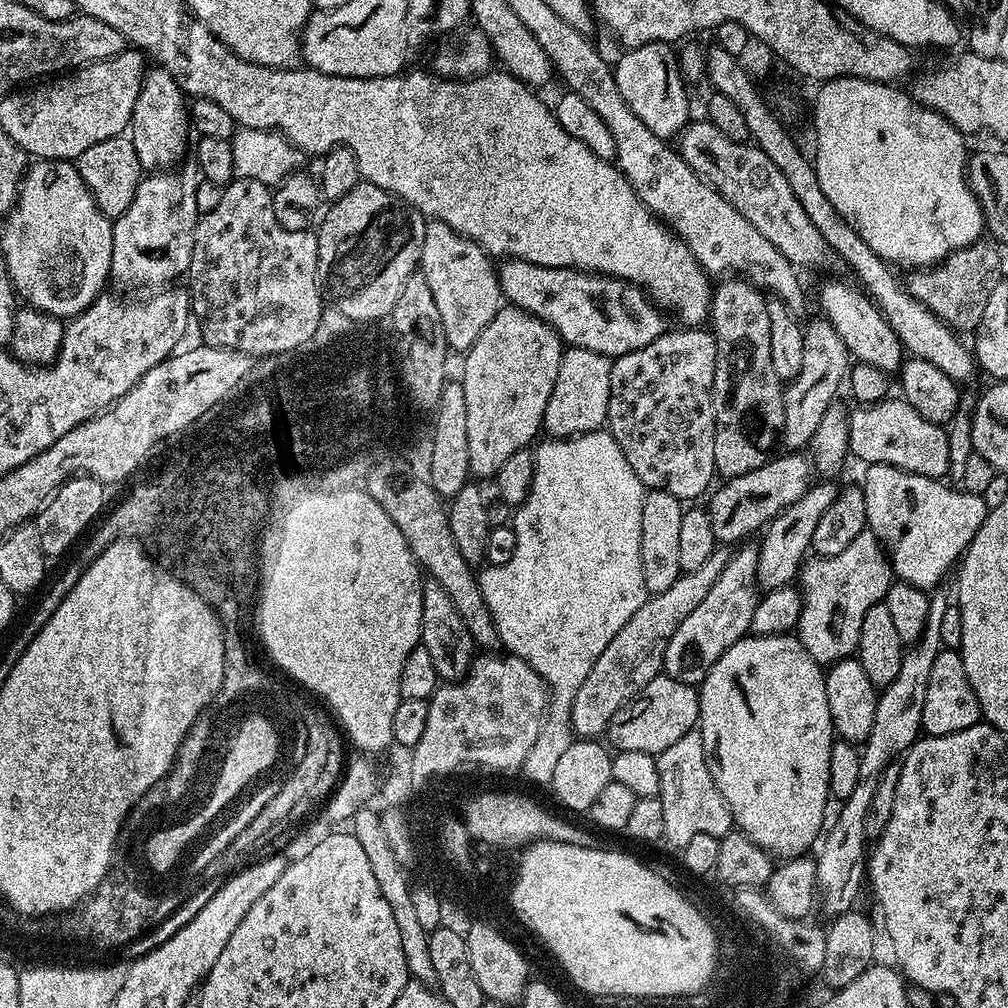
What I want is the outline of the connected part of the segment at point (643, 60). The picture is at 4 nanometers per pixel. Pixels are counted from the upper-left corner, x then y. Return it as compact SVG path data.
M647 44L627 49L623 55L620 61L615 61L614 71L618 90L622 90L622 98L626 98L626 106L630 106L630 110L634 110L634 114L638 114L638 118L642 118L658 138L671 141L679 137L690 123L689 85L680 73L680 62L673 45Z

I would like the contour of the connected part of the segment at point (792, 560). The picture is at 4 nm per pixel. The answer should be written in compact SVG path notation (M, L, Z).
M832 482L813 483L786 510L782 510L763 529L764 541L758 544L758 570L756 571L756 583L764 592L772 592L775 588L791 585L797 579L798 573L809 555L814 530L821 520L822 514L826 514L826 506L834 502L838 491L837 485Z

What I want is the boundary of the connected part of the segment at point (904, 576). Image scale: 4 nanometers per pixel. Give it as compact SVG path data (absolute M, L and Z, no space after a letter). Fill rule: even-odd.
M869 464L863 470L865 472L862 487L866 498L867 531L873 532L880 540L881 546L888 554L888 562L892 565L897 581L915 588L932 590L935 584L943 582L944 575L951 568L953 571L957 567L958 561L970 546L974 534L978 534L982 522L988 517L990 504L987 504L984 496L975 496L963 490L957 490L945 483L943 479L931 480L922 474L904 472L889 464Z

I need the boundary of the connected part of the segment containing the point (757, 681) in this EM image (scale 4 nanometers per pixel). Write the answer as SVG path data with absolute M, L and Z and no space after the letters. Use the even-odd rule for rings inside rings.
M751 634L743 640L734 642L730 650L726 650L710 666L710 674L706 674L704 681L698 685L700 693L700 723L698 731L704 743L704 753L708 756L708 769L730 810L735 827L745 832L758 846L762 846L767 852L776 858L795 858L803 856L809 850L812 843L817 843L822 829L825 827L824 811L830 805L830 746L834 739L834 729L830 718L830 706L826 702L826 682L824 681L825 669L802 647L795 635L782 636L753 636Z

